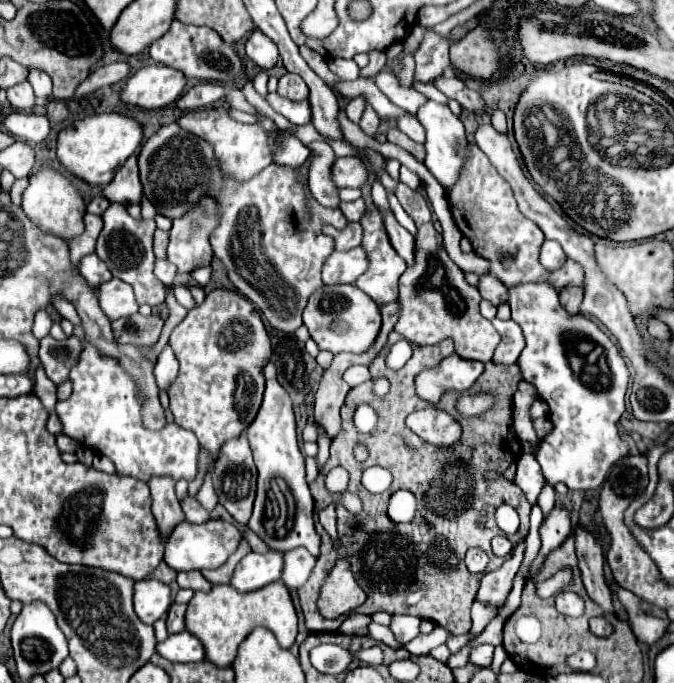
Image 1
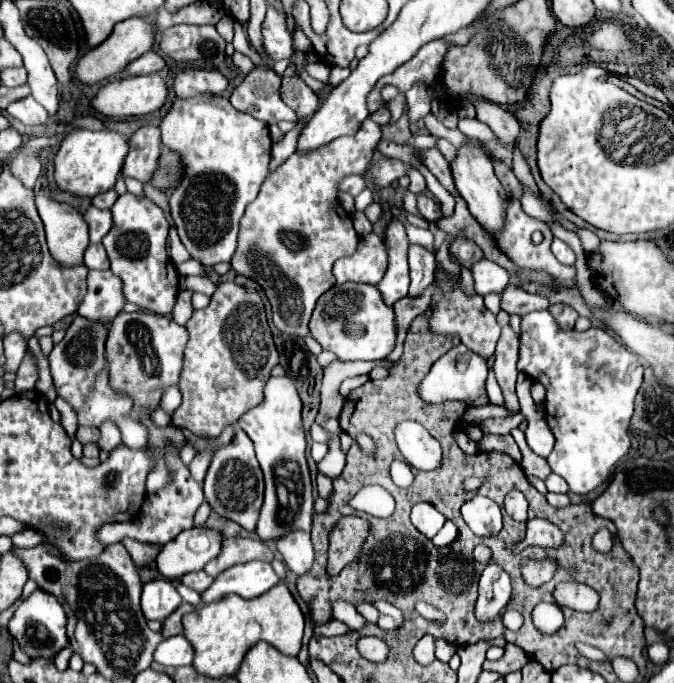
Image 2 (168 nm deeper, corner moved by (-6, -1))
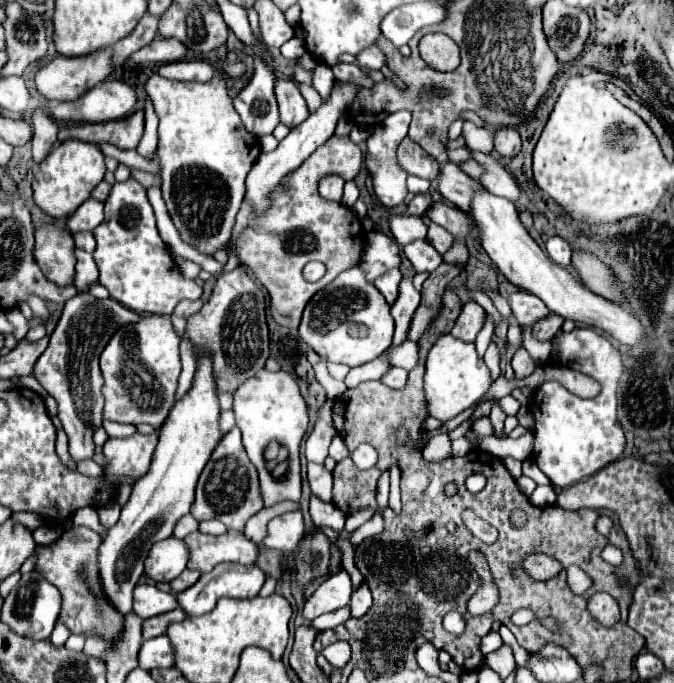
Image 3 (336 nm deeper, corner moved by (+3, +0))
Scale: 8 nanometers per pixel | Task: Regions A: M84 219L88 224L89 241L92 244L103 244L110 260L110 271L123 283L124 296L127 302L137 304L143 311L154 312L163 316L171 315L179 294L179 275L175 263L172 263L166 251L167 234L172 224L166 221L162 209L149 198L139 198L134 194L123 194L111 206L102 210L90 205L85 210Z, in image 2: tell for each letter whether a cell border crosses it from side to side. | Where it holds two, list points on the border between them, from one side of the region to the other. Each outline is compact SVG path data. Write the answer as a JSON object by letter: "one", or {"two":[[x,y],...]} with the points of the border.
{"A":{"two":[[110,209],[112,224],[100,241],[101,243]]}}

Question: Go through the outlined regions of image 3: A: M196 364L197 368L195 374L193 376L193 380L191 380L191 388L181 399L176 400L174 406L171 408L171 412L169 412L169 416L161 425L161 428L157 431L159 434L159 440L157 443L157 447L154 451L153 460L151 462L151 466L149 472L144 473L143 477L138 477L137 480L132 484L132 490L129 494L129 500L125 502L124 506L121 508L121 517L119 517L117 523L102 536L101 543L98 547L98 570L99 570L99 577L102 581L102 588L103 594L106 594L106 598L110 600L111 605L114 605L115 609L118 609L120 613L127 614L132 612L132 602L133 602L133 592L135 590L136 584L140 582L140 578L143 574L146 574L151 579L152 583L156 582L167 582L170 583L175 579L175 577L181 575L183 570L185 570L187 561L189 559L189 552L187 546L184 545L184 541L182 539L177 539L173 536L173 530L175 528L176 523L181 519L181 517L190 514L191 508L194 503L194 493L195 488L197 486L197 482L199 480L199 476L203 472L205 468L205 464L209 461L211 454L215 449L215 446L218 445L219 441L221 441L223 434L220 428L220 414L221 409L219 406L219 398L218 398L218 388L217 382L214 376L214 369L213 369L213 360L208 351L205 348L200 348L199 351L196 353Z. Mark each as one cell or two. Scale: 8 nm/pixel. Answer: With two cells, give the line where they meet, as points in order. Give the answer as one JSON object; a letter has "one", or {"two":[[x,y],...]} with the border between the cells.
{"A":{"two":[[171,537],[168,536],[159,540],[150,547],[143,564],[144,573]]}}

